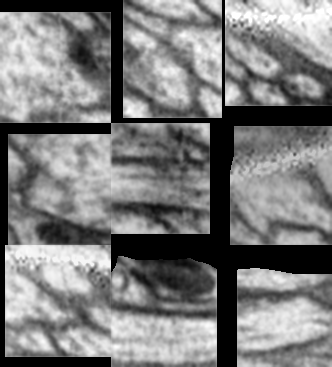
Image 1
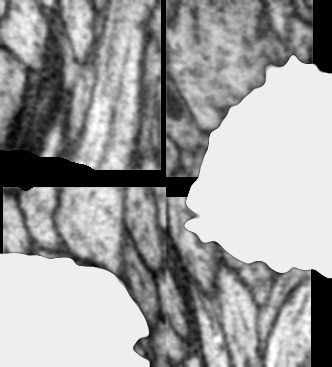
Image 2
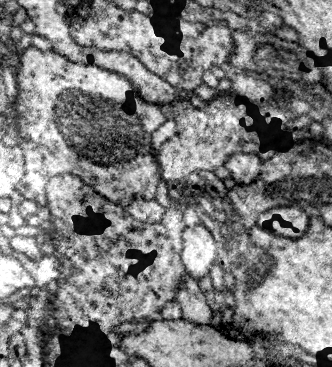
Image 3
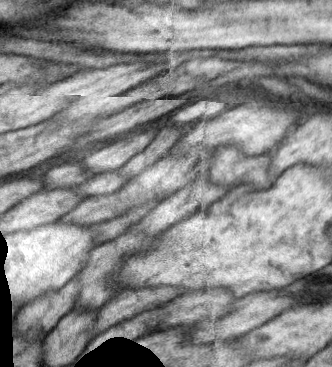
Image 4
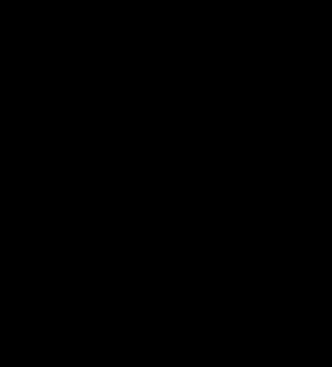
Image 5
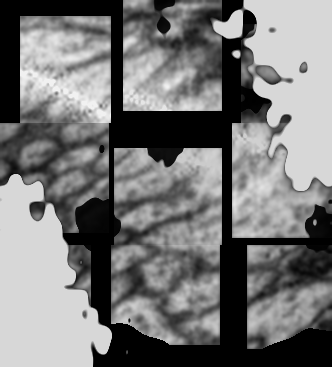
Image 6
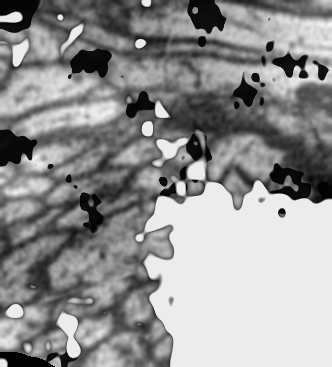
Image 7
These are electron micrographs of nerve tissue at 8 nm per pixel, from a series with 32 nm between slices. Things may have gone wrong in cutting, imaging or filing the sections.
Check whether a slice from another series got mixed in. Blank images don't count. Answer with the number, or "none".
3

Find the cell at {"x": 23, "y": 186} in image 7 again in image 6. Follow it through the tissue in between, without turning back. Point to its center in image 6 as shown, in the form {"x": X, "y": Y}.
{"x": 80, "y": 157}

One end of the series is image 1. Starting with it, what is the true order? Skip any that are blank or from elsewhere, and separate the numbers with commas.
1, 2, 4, 6, 7

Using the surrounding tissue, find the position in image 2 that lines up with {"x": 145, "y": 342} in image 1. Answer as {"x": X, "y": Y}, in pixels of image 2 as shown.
{"x": 103, "y": 148}

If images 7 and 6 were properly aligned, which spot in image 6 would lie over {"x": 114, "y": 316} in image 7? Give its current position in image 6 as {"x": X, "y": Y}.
{"x": 121, "y": 281}

